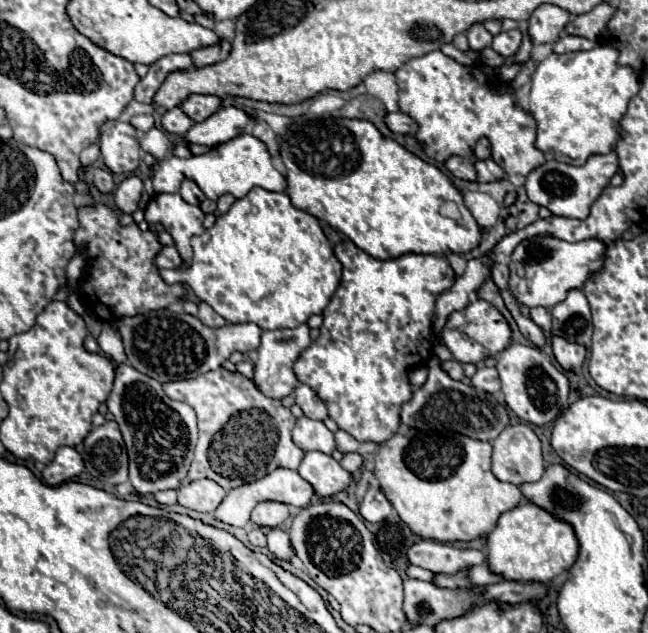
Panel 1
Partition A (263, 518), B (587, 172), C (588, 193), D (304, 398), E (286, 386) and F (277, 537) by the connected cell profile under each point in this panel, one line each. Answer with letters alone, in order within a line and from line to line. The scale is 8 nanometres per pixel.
A
B C
D
E
F

